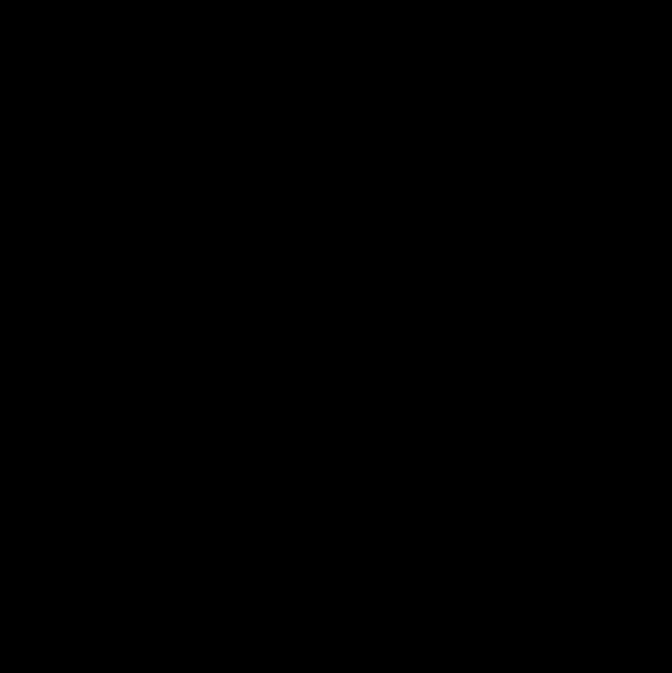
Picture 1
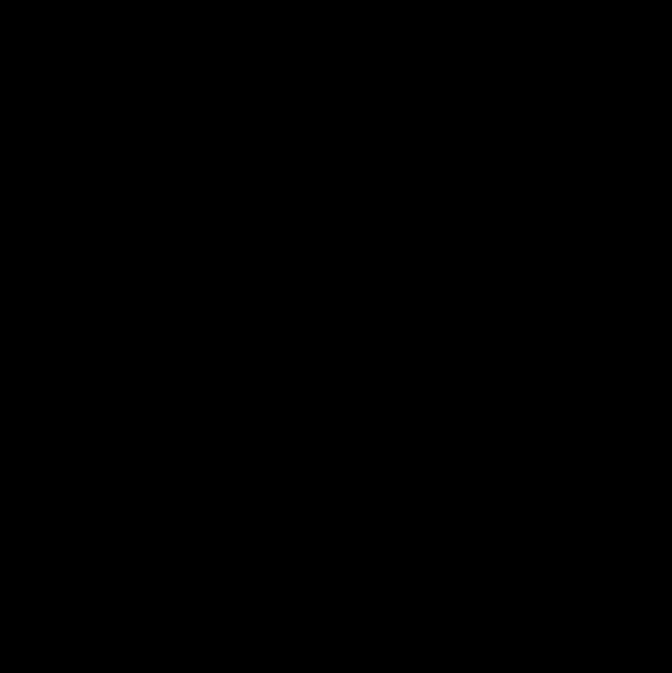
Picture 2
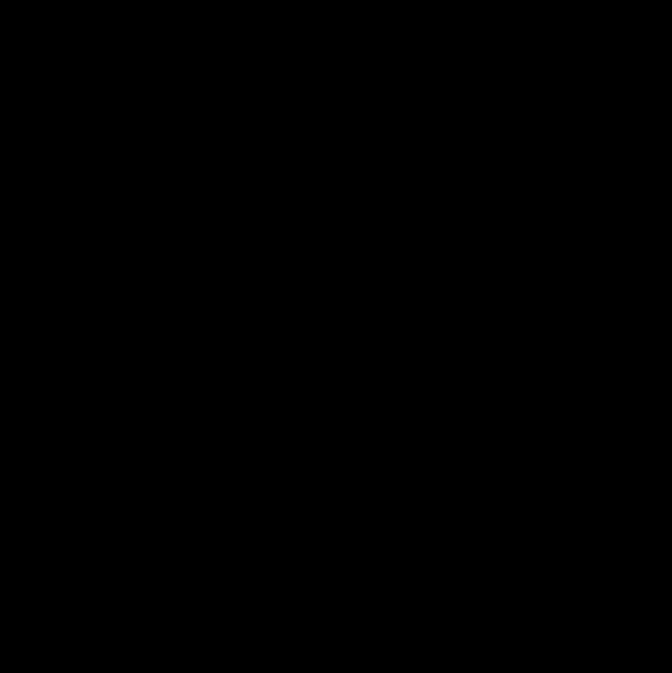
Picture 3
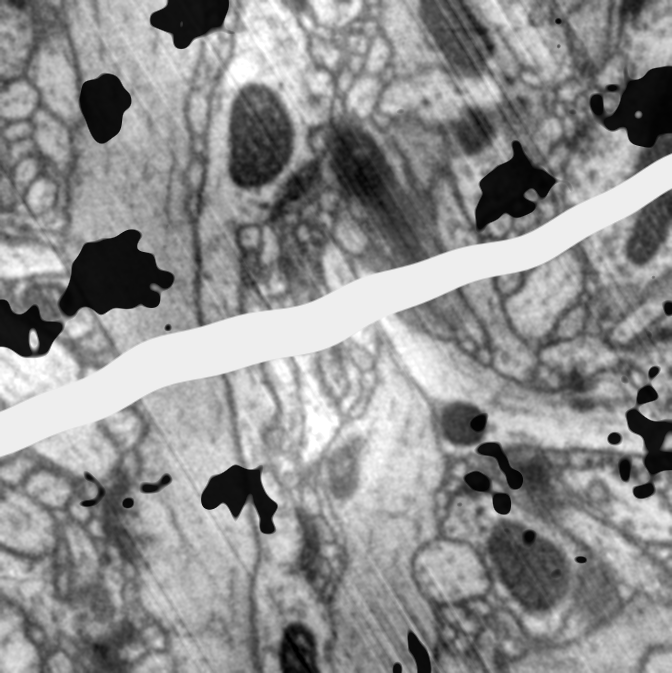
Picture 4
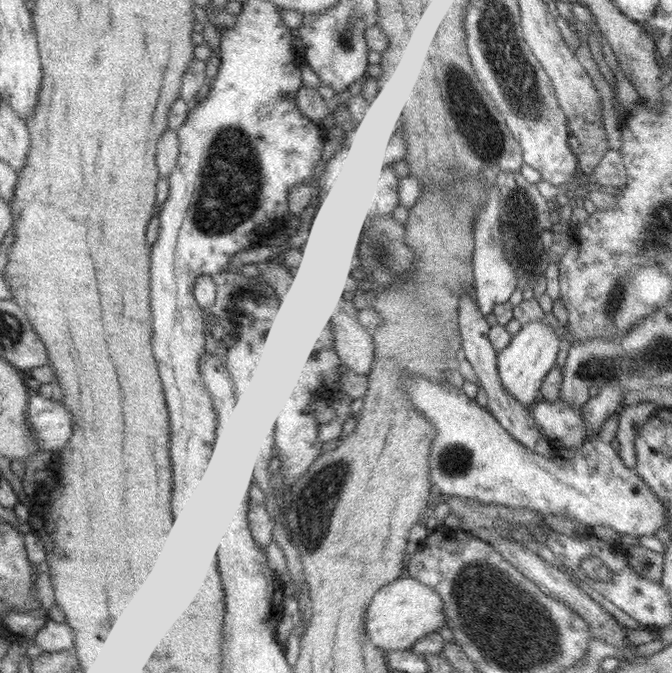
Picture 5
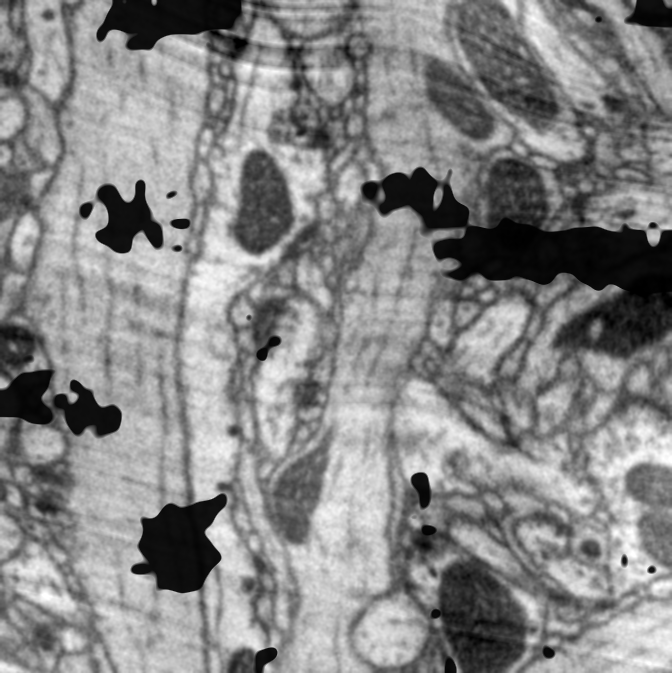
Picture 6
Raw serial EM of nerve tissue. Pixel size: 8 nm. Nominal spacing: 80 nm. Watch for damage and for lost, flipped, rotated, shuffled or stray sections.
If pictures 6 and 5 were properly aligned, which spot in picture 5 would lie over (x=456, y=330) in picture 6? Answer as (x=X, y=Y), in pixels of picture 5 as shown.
(x=491, y=358)

